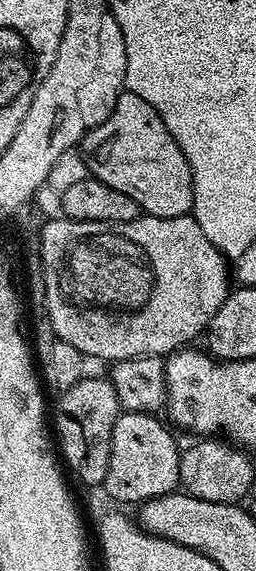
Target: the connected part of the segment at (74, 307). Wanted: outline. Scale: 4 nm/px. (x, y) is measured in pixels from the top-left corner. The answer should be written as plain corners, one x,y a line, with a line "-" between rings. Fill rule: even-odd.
142,213
139,214
136,221
128,221
127,223
85,223
65,217
57,218
48,220
42,227
42,235
40,234
44,285
47,289
46,309
51,324
54,326
54,332
64,341
68,341
68,345
76,345
76,349
91,360
94,358
117,361
120,359
139,359
149,355
169,356
171,353
193,344
190,342
201,331
203,334
209,328
216,309
220,309
220,305
232,290
232,271
231,268
230,271
226,268
228,266
226,256
220,253
220,249
216,249
216,245
212,245
212,241
208,241
208,237
204,237
204,229
200,229
193,214
161,219
155,215

